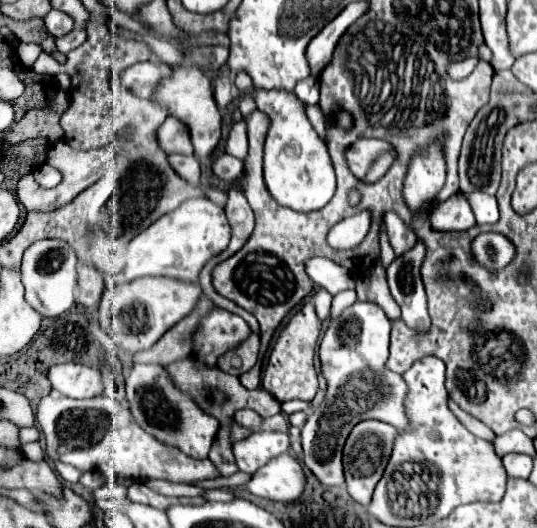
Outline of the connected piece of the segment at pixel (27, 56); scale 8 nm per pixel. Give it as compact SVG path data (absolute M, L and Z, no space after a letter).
M18 44L18 56L22 60L24 66L32 66L36 62L36 58L42 54L42 46L40 44Z

